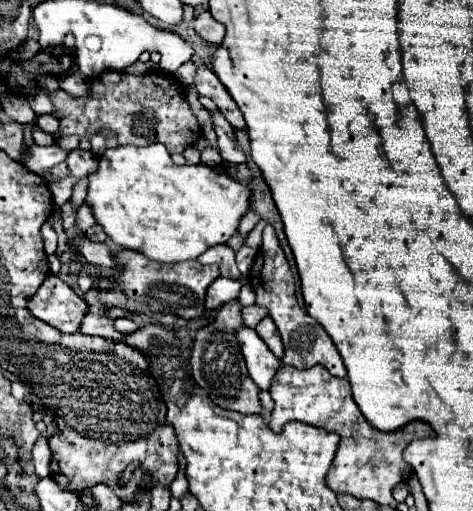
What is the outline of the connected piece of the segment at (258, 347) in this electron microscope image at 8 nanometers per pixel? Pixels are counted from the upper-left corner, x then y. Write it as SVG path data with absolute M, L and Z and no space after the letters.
M241 328L237 332L237 338L245 356L249 376L261 390L269 390L281 362L275 358L275 354L267 348L267 344L257 336L253 328Z

